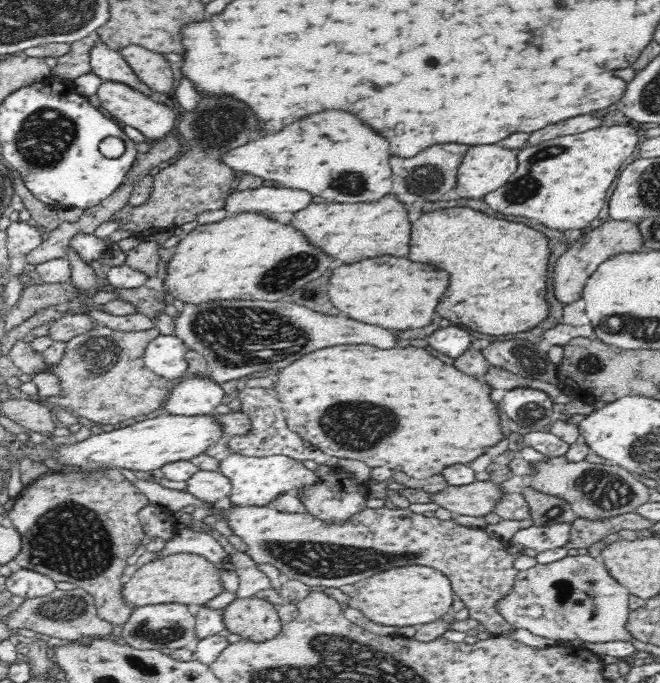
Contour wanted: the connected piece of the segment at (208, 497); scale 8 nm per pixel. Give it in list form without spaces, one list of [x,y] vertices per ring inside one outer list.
[[[199,470],[186,482],[185,490],[202,502],[215,503],[231,493],[231,482],[220,472]]]

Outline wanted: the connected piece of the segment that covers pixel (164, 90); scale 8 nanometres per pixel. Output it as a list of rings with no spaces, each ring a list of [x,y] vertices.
[[[135,44],[126,46],[119,51],[138,80],[143,82],[152,92],[172,95],[172,87],[174,86],[172,69],[170,69],[170,63],[160,53]]]

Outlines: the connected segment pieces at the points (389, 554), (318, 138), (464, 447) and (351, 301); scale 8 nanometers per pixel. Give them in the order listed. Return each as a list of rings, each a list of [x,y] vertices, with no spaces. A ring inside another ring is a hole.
[[[231,506],[229,510],[224,510],[224,513],[227,517],[224,523],[226,520],[226,524],[234,530],[234,534],[241,536],[246,542],[249,548],[249,552],[246,553],[256,561],[256,564],[263,565],[265,562],[270,562],[290,579],[299,580],[311,587],[340,588],[344,584],[356,585],[358,581],[388,568],[396,569],[406,565],[432,566],[446,574],[455,596],[462,599],[464,606],[469,608],[469,617],[482,622],[481,629],[489,630],[495,636],[510,628],[506,620],[497,613],[495,606],[497,600],[511,589],[514,582],[518,572],[513,567],[515,556],[506,552],[508,541],[494,538],[481,529],[458,526],[451,521],[442,522],[436,517],[424,517],[410,509],[387,507],[376,509],[366,507],[347,518],[346,522],[324,522],[308,512],[292,514],[270,506],[244,506],[244,508]]]
[[[326,112],[294,122],[294,126],[286,126],[278,134],[260,135],[258,139],[252,139],[242,146],[234,147],[234,150],[226,151],[219,161],[234,171],[240,170],[243,173],[259,176],[270,184],[276,181],[283,187],[310,191],[312,196],[322,196],[330,204],[354,204],[378,202],[386,194],[392,193],[393,176],[389,163],[390,157],[386,138],[374,134],[356,116],[344,112]]]
[[[334,346],[334,348],[322,348],[312,354],[306,354],[298,358],[296,362],[288,364],[278,372],[276,386],[272,388],[276,392],[276,400],[281,406],[285,423],[287,427],[297,434],[304,442],[328,456],[336,458],[346,458],[346,460],[358,460],[364,462],[370,468],[386,466],[393,472],[402,471],[408,476],[416,479],[430,478],[434,475],[440,475],[441,470],[450,464],[466,464],[474,458],[478,458],[486,449],[498,444],[502,440],[502,431],[499,427],[499,418],[496,416],[497,406],[490,400],[488,390],[476,380],[466,376],[464,372],[442,364],[438,358],[432,358],[426,350],[422,348],[394,348],[394,350],[378,350],[374,346]]]
[[[382,256],[336,268],[330,278],[328,297],[340,314],[352,320],[388,330],[414,330],[430,324],[434,308],[446,288],[448,274],[442,270],[434,270],[426,264],[414,264],[406,258]]]

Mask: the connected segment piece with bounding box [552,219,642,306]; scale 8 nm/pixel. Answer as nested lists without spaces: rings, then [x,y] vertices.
[[[608,219],[593,231],[584,234],[570,250],[565,251],[558,258],[558,262],[554,265],[554,272],[552,272],[552,282],[554,283],[552,284],[554,287],[552,294],[554,298],[563,306],[578,302],[582,298],[588,278],[600,265],[622,254],[640,252],[640,248],[642,248],[642,235],[635,220]]]

